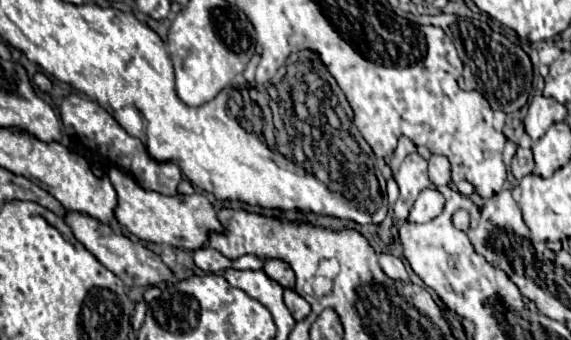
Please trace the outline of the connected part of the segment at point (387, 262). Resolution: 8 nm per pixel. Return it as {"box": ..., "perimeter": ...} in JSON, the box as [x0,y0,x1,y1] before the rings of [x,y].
{"box":[380,253,408,283],"perimeter":[[[384,253],[384,255],[380,257],[380,267],[382,267],[382,271],[384,271],[390,279],[408,283],[408,273],[406,273],[406,267],[402,265],[402,261],[400,261],[398,257],[392,257],[392,255],[386,255],[386,253]]]}

